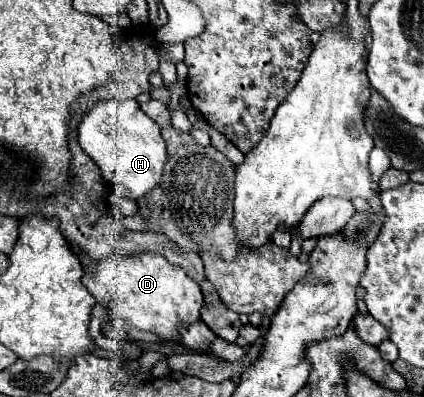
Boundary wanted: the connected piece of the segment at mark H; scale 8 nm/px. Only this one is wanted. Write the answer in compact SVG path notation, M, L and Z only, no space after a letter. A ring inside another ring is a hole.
M110 98L90 106L78 124L78 144L94 160L102 176L114 186L114 192L124 198L142 198L162 178L166 144L158 124L140 110L136 100Z

